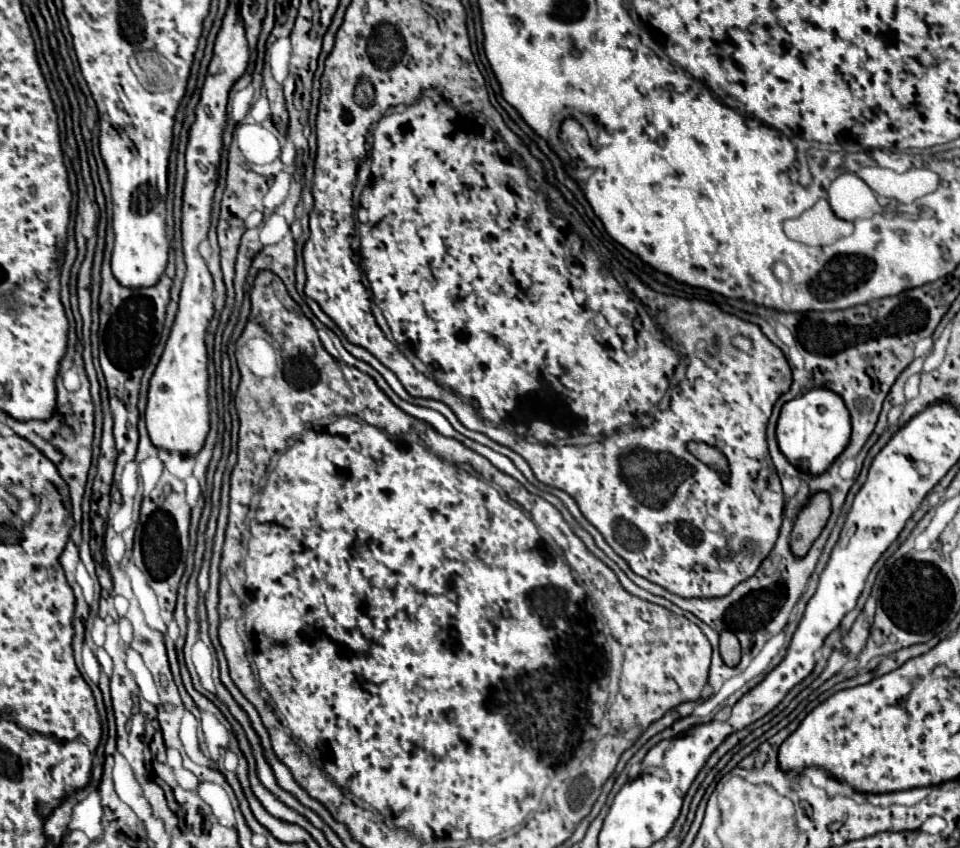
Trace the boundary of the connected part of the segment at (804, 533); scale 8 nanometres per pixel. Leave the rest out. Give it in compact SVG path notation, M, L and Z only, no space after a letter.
M815 494L809 504L799 512L793 532L791 532L791 552L799 558L803 558L811 544L819 538L821 530L825 528L831 514L831 502L827 494Z

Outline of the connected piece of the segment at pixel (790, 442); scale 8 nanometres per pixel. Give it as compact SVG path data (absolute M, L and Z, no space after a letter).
M825 388L809 390L781 408L781 416L777 422L779 448L795 468L805 470L811 476L823 474L847 448L849 438L851 438L849 412L843 400L831 390Z

